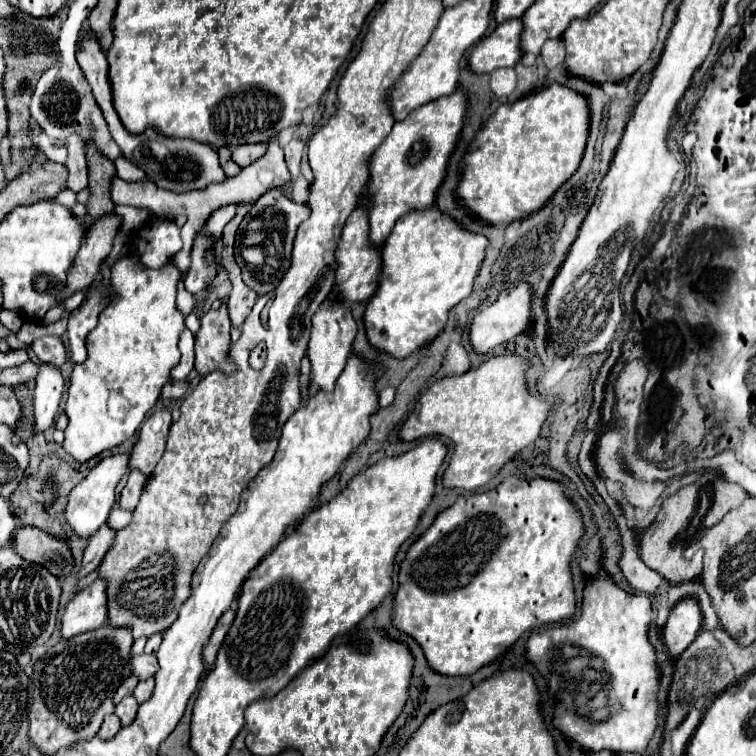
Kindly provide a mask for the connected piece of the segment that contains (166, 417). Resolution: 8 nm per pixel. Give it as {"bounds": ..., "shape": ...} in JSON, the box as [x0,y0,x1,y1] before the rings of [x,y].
{"bounds":[128,409,172,475],"shape":[[[166,409],[156,411],[142,425],[140,439],[130,453],[130,461],[128,461],[130,469],[144,471],[144,475],[150,475],[154,471],[156,463],[164,455],[170,425],[172,425],[172,417],[170,417],[170,411],[166,411]]]}

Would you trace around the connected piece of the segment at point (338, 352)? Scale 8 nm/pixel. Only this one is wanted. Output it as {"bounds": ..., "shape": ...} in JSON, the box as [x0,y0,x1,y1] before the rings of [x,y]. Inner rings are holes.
{"bounds":[306,299,356,393],"shape":[[[326,299],[316,311],[316,315],[312,317],[312,331],[310,331],[310,341],[306,349],[306,357],[310,359],[310,365],[312,365],[310,381],[316,391],[330,393],[334,389],[334,383],[338,375],[344,371],[348,355],[352,353],[354,337],[356,337],[356,323],[352,319],[350,307],[328,307],[328,299]]]}

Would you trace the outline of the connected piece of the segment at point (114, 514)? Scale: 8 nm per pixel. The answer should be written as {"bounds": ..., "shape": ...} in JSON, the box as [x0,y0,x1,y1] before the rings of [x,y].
{"bounds":[106,509,132,529],"shape":[[[112,509],[110,511],[110,517],[108,517],[108,521],[106,521],[106,525],[112,529],[120,529],[120,527],[124,527],[126,523],[130,523],[130,515],[132,513],[126,513],[126,511],[118,511],[118,509]]]}

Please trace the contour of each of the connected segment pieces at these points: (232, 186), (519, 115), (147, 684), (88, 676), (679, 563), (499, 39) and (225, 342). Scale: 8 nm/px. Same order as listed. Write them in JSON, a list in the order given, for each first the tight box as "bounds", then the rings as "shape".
[{"bounds":[112,141,290,273],"shape":[[[272,141],[268,145],[266,155],[262,155],[260,159],[256,159],[254,163],[250,163],[248,167],[242,167],[240,173],[236,177],[228,177],[222,183],[214,183],[204,191],[188,191],[188,193],[172,193],[172,191],[164,191],[160,189],[156,183],[152,183],[150,179],[146,181],[138,181],[138,183],[128,183],[120,177],[112,179],[112,201],[114,205],[134,205],[134,207],[142,207],[142,209],[150,209],[154,215],[164,215],[164,217],[178,217],[182,213],[186,213],[187,221],[181,229],[181,238],[183,241],[182,248],[174,255],[174,265],[186,273],[190,269],[190,251],[196,239],[196,231],[200,231],[200,227],[204,225],[204,221],[208,219],[208,213],[212,213],[212,209],[228,205],[228,203],[240,203],[240,201],[250,201],[254,203],[262,193],[266,193],[272,187],[282,187],[286,185],[290,179],[288,167],[284,163],[284,151],[280,149],[280,145],[276,141]]]},{"bounds":[456,83,588,225],"shape":[[[558,83],[554,85],[548,85],[532,95],[526,95],[514,103],[506,103],[506,105],[500,105],[492,115],[490,119],[480,127],[480,131],[476,133],[476,137],[470,141],[468,149],[466,149],[466,155],[464,155],[464,169],[462,169],[462,175],[460,175],[460,183],[456,187],[456,195],[458,199],[466,205],[466,209],[472,211],[472,215],[476,215],[482,223],[490,223],[490,225],[508,225],[516,219],[522,219],[530,213],[536,213],[538,209],[542,209],[548,199],[558,191],[558,187],[568,181],[572,177],[572,173],[578,169],[580,165],[580,159],[582,159],[582,153],[584,153],[584,145],[586,145],[586,139],[588,139],[588,103],[584,103],[584,95],[576,95],[576,91],[568,89],[568,87],[560,87]]]},{"bounds":[134,679,154,703],"shape":[[[144,679],[144,681],[140,681],[140,683],[136,685],[134,695],[136,695],[138,703],[144,703],[144,701],[148,701],[148,699],[150,699],[152,691],[154,691],[154,679]]]},{"bounds":[30,627,134,755],"shape":[[[100,627],[50,647],[32,671],[32,705],[30,705],[30,741],[46,755],[82,739],[92,739],[100,723],[114,711],[114,691],[130,677],[128,659],[134,639],[128,629]]]},{"bounds":[640,471,746,583],"shape":[[[716,471],[702,473],[696,483],[682,487],[676,495],[668,497],[662,503],[662,509],[656,521],[640,537],[640,559],[670,583],[684,583],[684,581],[696,579],[702,571],[702,561],[682,559],[684,549],[690,543],[698,541],[728,511],[740,507],[744,499],[746,499],[746,493],[740,491],[740,487],[736,487],[734,483],[724,483],[724,479]]]},{"bounds":[468,19,522,73],"shape":[[[510,19],[508,23],[502,23],[498,25],[488,37],[484,37],[470,53],[468,57],[468,69],[472,73],[492,73],[494,69],[500,69],[500,67],[516,67],[520,57],[522,57],[522,51],[518,47],[520,43],[520,19]]]},{"bounds":[196,303,234,377],"shape":[[[226,303],[218,311],[210,309],[202,317],[202,327],[196,333],[196,371],[204,377],[212,371],[232,375],[234,363],[228,359],[230,353],[230,317]]]}]

